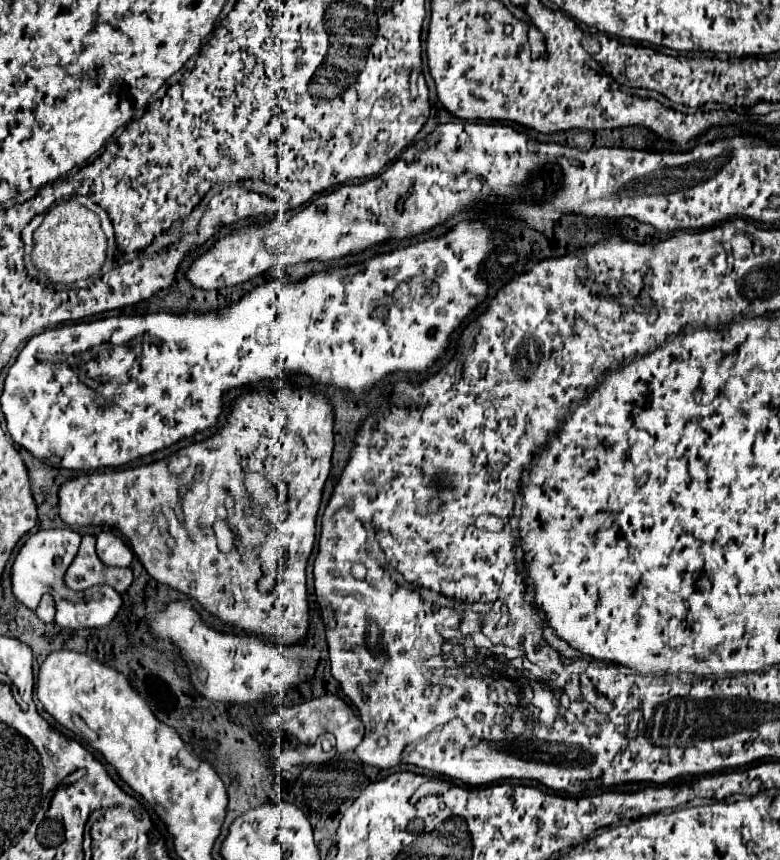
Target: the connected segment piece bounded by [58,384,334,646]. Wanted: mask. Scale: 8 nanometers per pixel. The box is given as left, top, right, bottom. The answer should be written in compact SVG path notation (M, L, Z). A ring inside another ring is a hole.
M284 384L274 396L262 396L256 390L244 392L234 400L226 424L214 436L177 453L188 455L192 466L196 466L194 462L200 462L202 476L242 476L242 468L248 468L244 470L246 475L248 472L263 473L273 486L278 486L276 490L288 490L288 516L278 526L278 536L284 536L284 542L288 542L284 580L276 580L270 594L258 592L258 578L262 572L254 568L254 556L242 556L238 550L223 553L219 548L192 548L194 544L184 534L176 512L182 490L188 490L186 486L192 482L192 466L182 474L172 474L168 462L162 460L119 471L80 473L78 478L64 482L58 492L60 516L70 526L108 524L120 528L130 540L134 554L156 582L196 598L216 620L238 626L250 634L272 636L286 646L302 644L308 634L304 570L314 548L316 512L322 488L330 474L334 446L332 426L334 408L324 394Z

